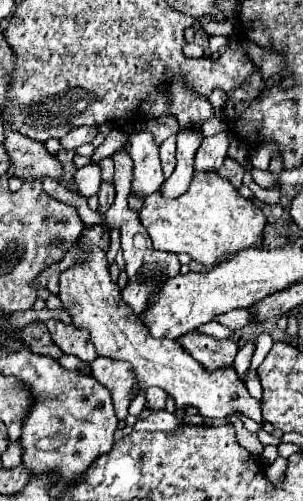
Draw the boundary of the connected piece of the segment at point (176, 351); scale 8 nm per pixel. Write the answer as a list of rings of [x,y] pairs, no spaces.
[[[95,249],[87,257],[85,265],[75,265],[67,269],[59,279],[59,285],[59,297],[65,309],[71,313],[73,325],[89,331],[97,353],[111,359],[129,361],[143,389],[151,385],[165,389],[175,399],[175,413],[179,417],[183,417],[183,407],[193,405],[203,417],[209,419],[221,419],[235,411],[241,411],[243,415],[261,423],[259,401],[247,393],[247,387],[237,377],[233,367],[223,367],[209,373],[177,341],[155,339],[151,337],[151,333],[147,333],[143,323],[131,313],[131,309],[125,309],[127,305],[123,305],[123,301],[119,299],[119,287],[111,281],[107,257],[103,255],[103,251]]]

